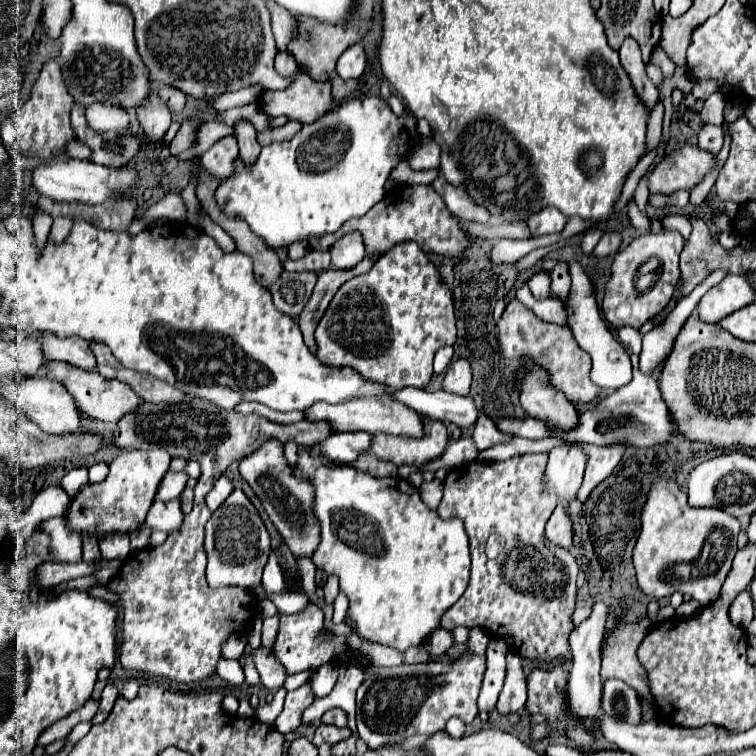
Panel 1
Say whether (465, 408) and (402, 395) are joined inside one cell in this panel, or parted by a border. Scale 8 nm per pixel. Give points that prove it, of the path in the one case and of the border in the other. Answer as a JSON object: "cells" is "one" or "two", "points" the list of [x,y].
{"cells":"one","points":[[434,404]]}

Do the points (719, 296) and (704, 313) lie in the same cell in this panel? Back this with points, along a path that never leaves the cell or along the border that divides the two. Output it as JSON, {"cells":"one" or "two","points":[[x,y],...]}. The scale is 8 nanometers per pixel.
{"cells":"one","points":[[712,313]]}

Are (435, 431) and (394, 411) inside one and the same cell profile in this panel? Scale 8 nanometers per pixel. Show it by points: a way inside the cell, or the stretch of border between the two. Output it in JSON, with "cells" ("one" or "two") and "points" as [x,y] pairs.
{"cells":"two","points":[[372,435],[378,433],[385,433],[392,435],[407,435],[421,437],[423,435],[424,428],[423,421],[420,419],[420,415]]}

